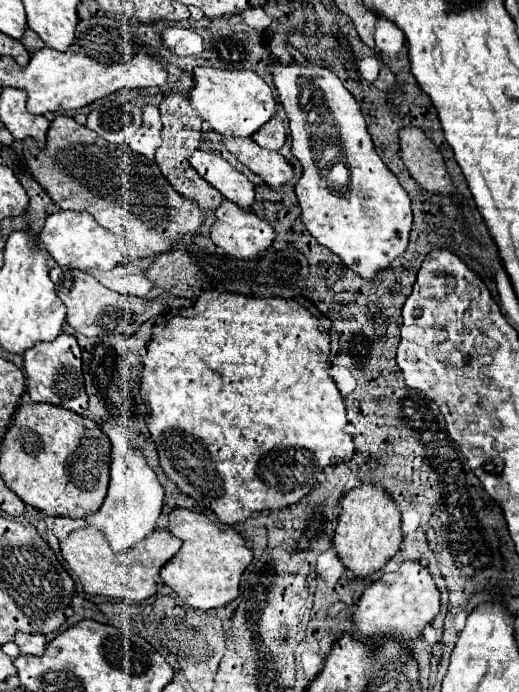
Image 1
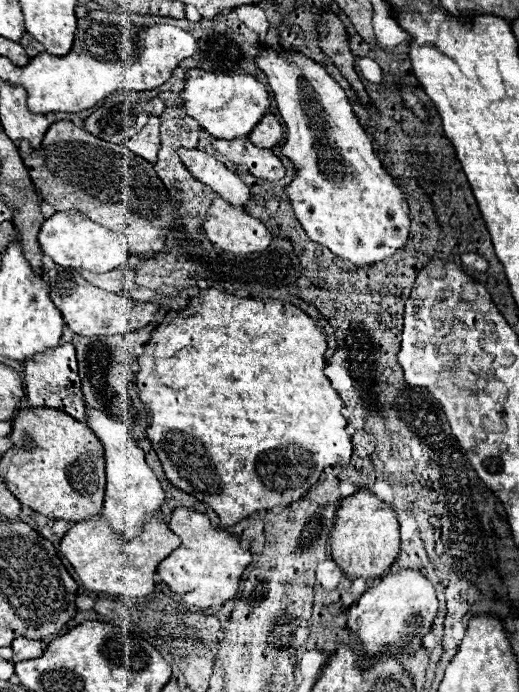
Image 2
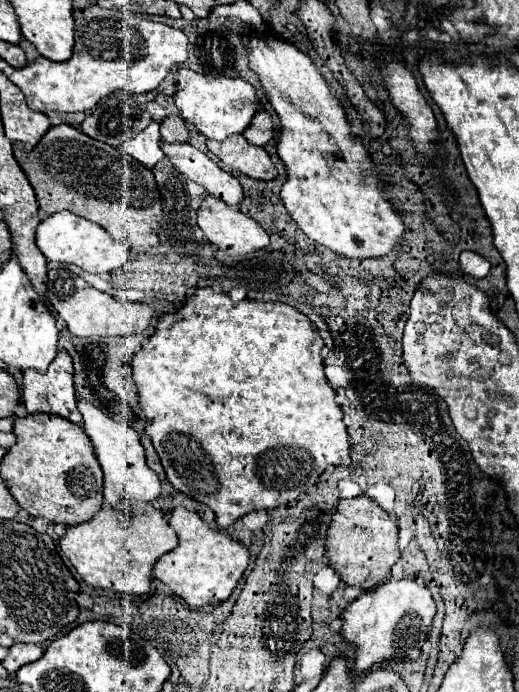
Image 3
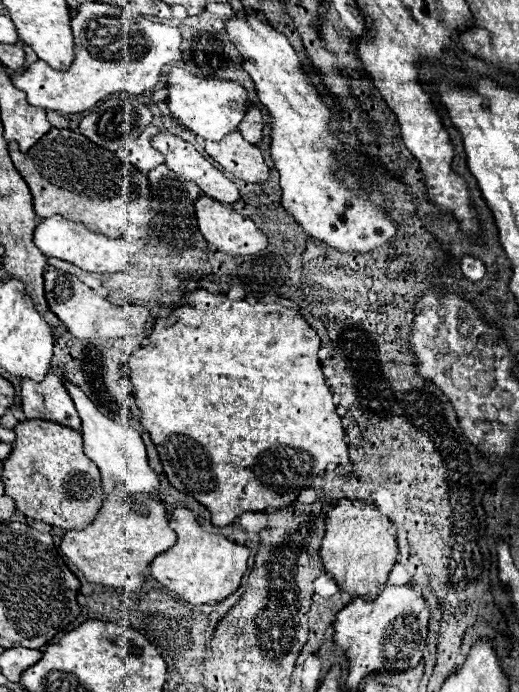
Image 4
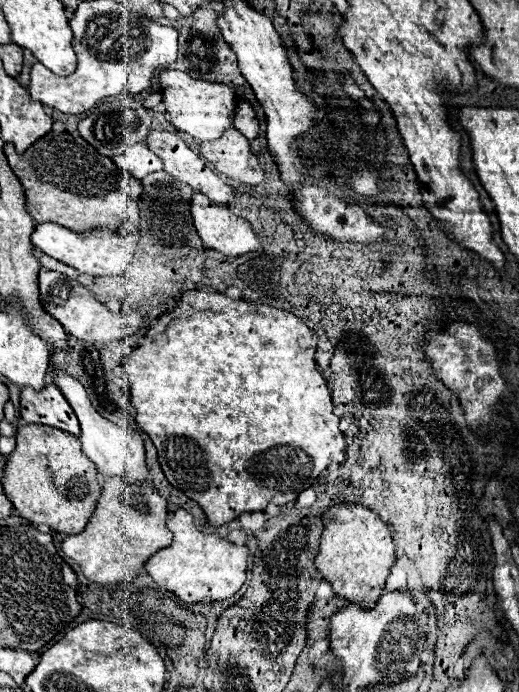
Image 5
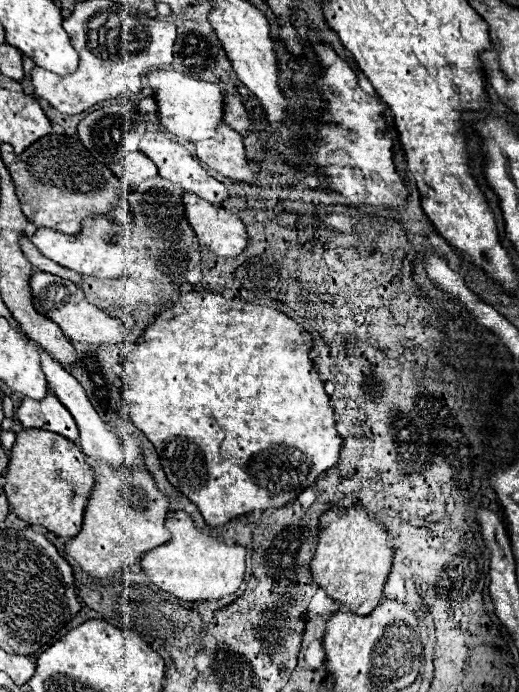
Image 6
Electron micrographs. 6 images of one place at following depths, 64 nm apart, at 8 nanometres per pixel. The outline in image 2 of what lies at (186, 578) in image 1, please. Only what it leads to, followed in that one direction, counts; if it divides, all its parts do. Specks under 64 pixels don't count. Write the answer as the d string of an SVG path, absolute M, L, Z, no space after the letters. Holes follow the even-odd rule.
M176 508L170 516L168 526L176 532L176 536L182 538L182 544L176 552L160 562L158 576L162 578L162 582L168 584L170 590L180 594L186 604L196 608L222 606L224 602L232 600L238 592L244 568L252 562L252 554L242 548L240 540L226 530L212 528L210 520L204 514L188 508Z

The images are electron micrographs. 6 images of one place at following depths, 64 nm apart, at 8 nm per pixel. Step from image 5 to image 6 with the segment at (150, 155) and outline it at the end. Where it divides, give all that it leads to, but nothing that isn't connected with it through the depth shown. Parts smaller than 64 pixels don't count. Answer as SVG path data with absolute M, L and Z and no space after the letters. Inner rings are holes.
M138 150L128 152L128 156L124 156L122 160L118 160L118 162L112 166L112 170L114 170L114 174L116 174L122 182L126 182L126 184L130 184L130 186L134 186L134 188L136 188L142 180L152 178L152 176L158 174L156 164L154 164L150 158L146 158L142 152L138 152Z

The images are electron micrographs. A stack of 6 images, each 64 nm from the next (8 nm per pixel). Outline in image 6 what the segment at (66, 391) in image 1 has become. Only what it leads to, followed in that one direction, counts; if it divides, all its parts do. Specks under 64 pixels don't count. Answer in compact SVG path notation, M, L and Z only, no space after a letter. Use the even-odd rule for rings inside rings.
M48 392L42 400L24 398L16 416L24 428L44 428L62 434L68 440L78 440L78 428L74 418L52 392Z

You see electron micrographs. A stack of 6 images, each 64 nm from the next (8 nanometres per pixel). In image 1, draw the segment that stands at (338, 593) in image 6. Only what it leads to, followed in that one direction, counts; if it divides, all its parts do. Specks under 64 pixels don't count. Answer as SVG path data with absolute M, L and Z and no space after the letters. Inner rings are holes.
M360 484L350 488L342 498L342 508L338 516L338 526L334 532L332 544L338 550L340 560L356 578L364 578L384 568L392 556L400 550L402 532L400 532L400 510L388 492L376 488L374 484Z

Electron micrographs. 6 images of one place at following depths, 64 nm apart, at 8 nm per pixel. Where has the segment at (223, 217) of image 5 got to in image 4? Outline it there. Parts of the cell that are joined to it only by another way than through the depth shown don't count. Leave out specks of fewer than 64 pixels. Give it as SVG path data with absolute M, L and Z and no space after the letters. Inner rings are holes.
M202 196L196 202L196 218L198 218L198 228L204 234L210 248L220 250L224 254L248 256L248 254L256 254L256 252L260 252L260 250L264 250L268 246L266 234L262 230L258 230L250 218L244 218L232 206L226 206L222 202L214 200L214 198Z

